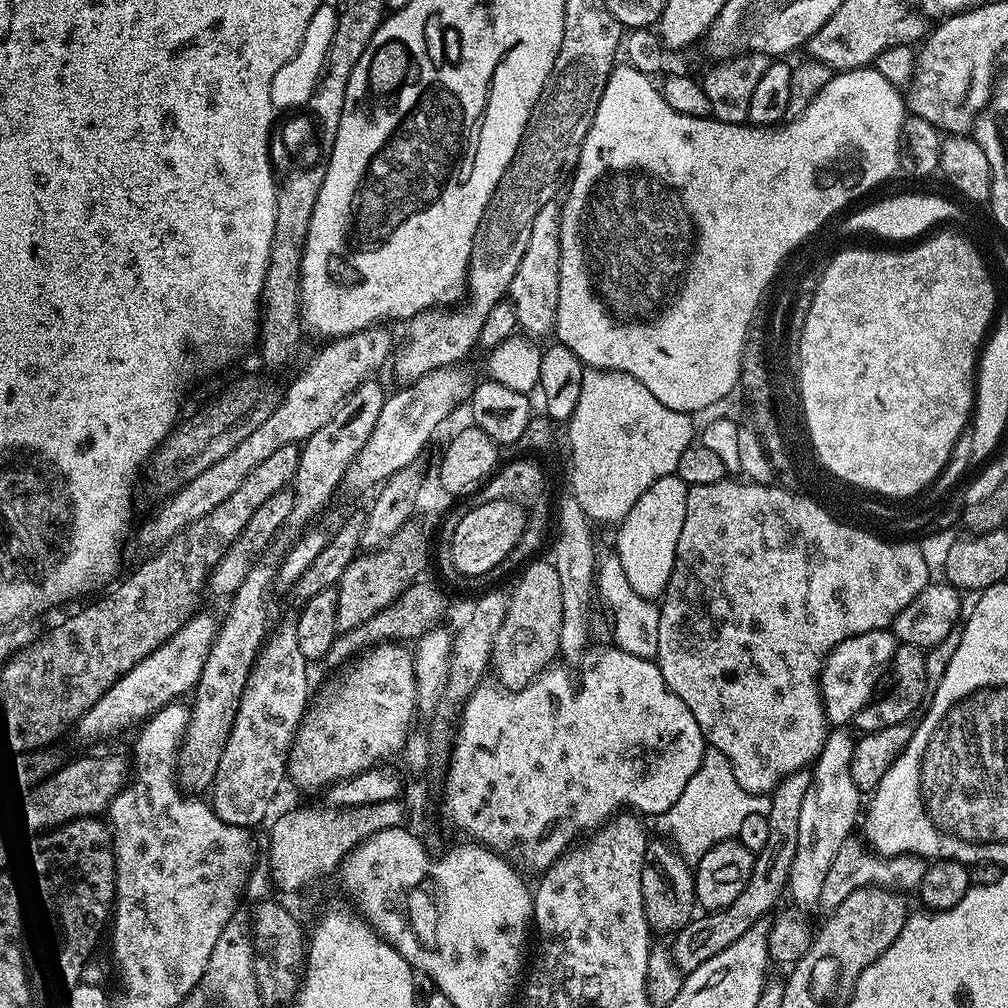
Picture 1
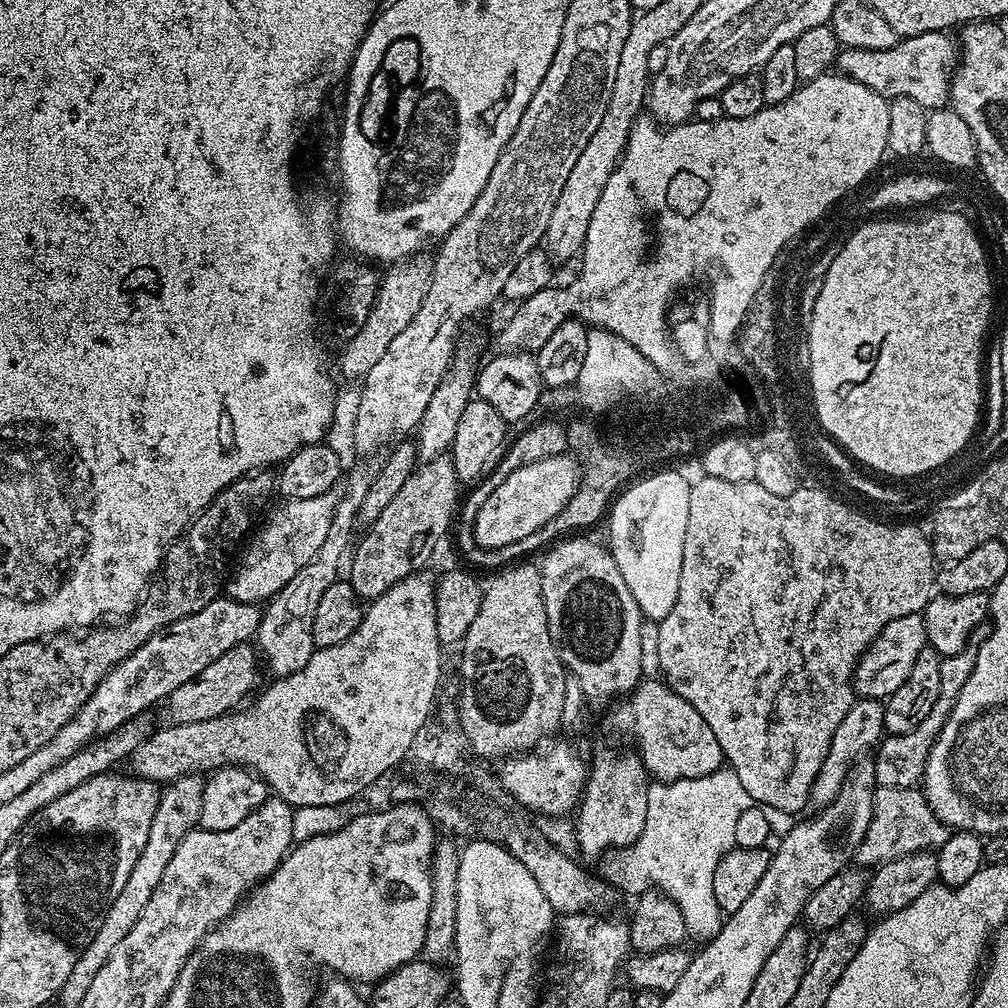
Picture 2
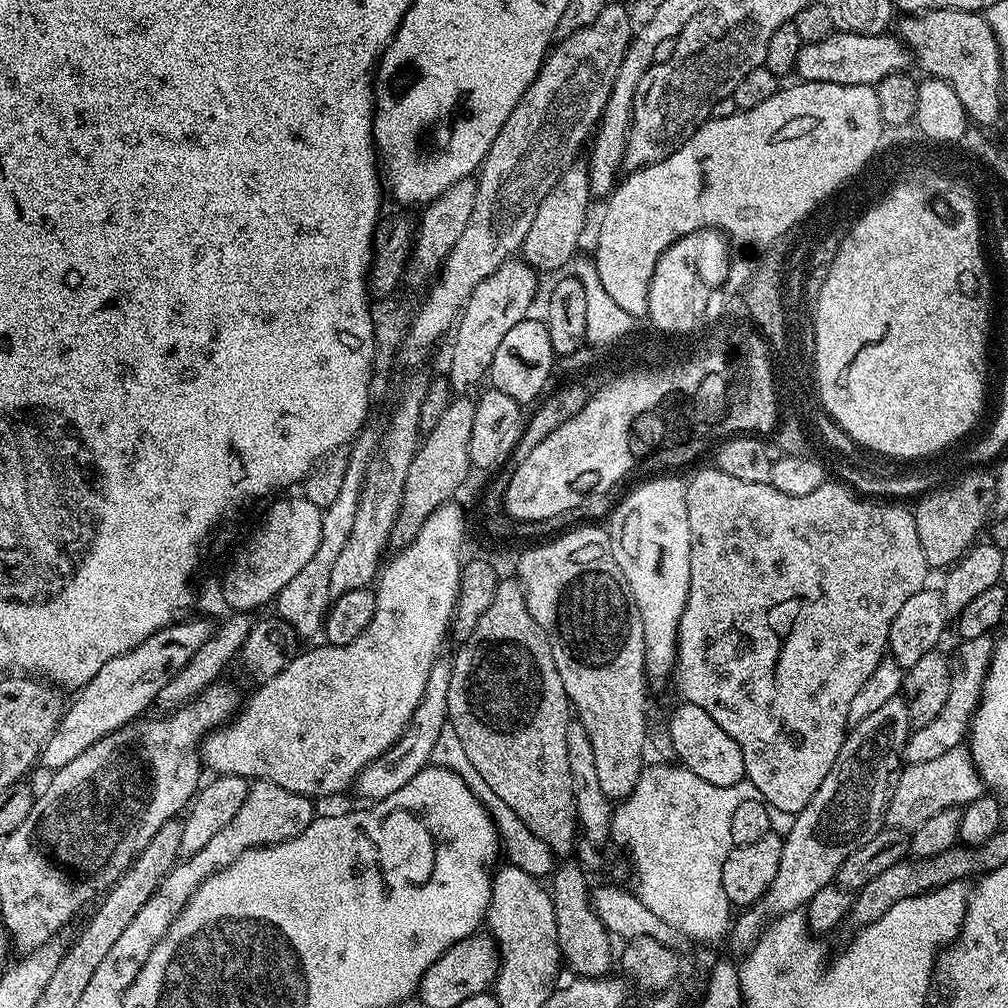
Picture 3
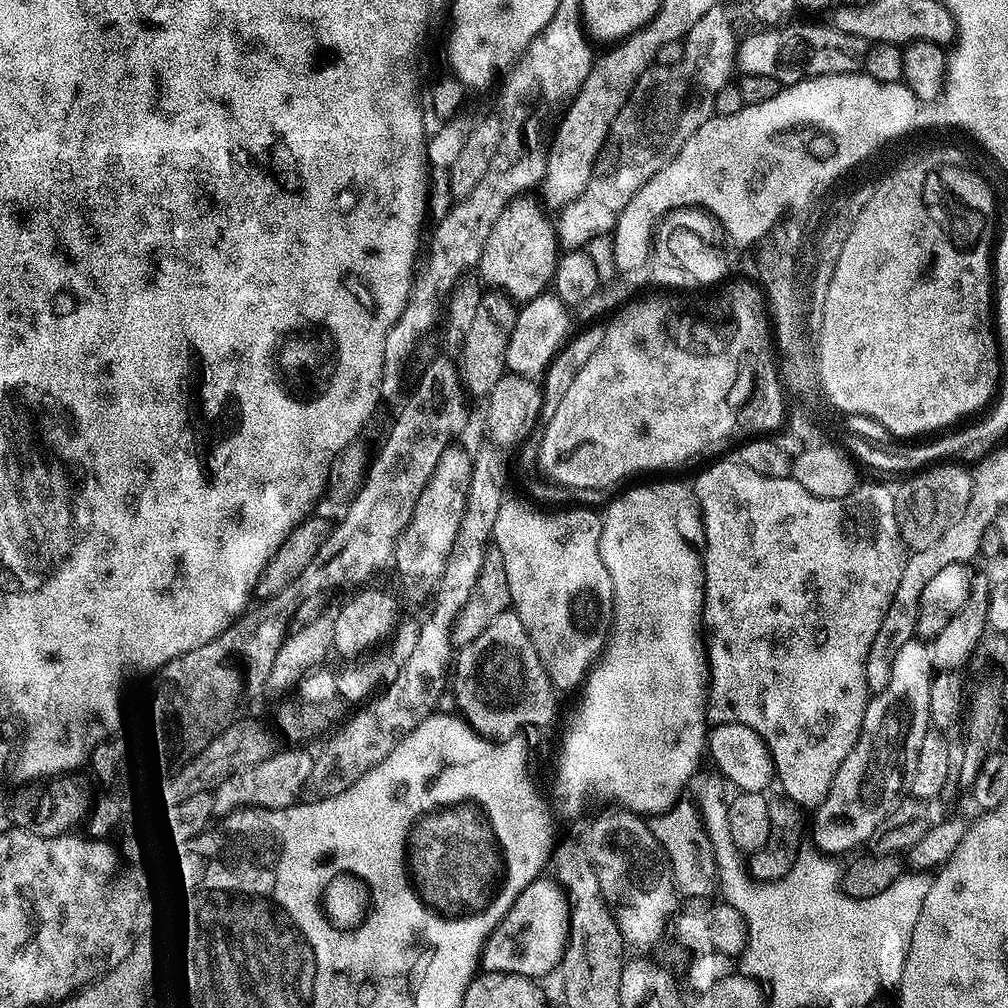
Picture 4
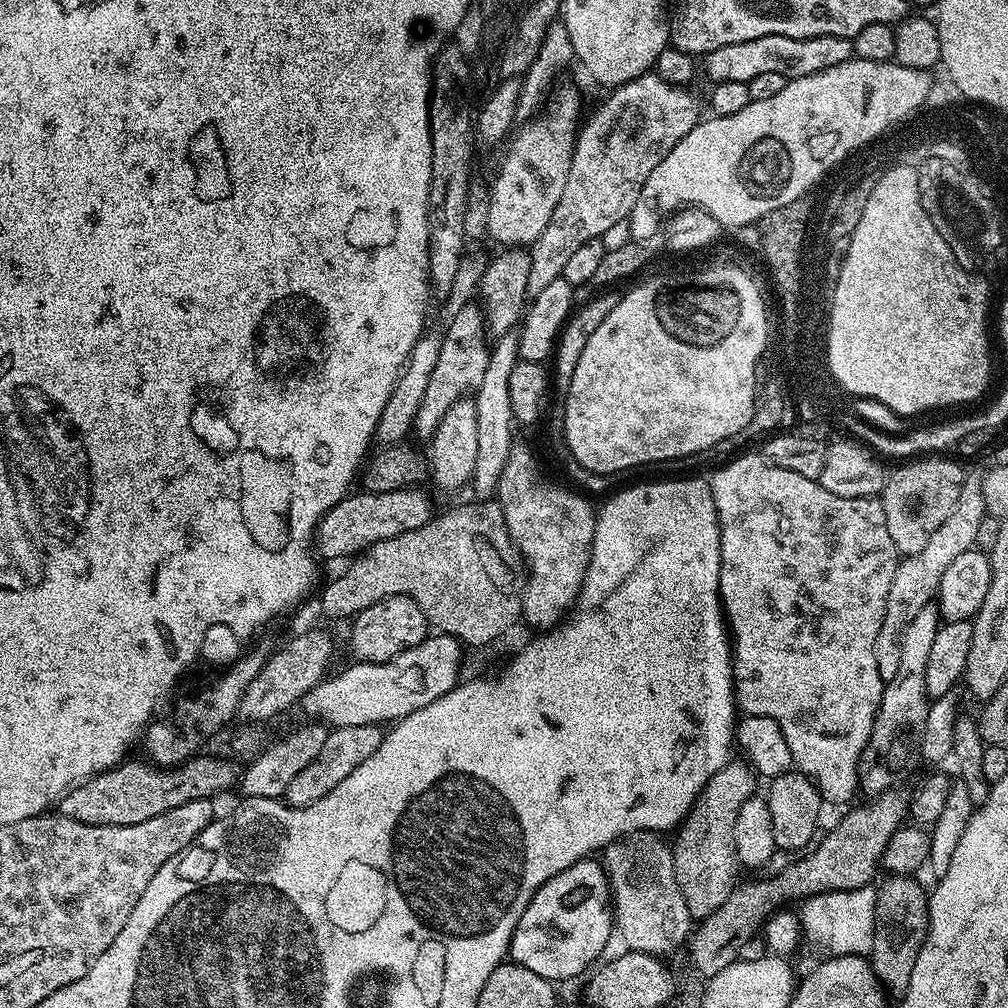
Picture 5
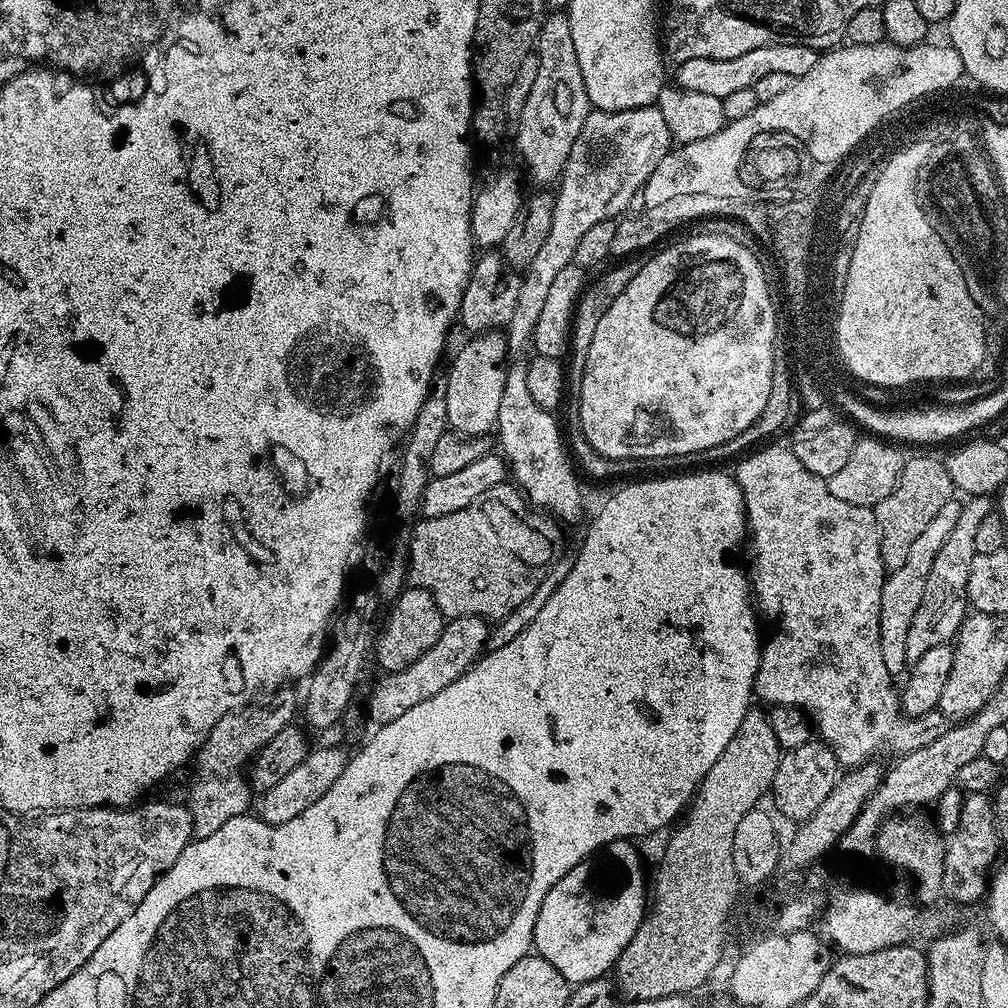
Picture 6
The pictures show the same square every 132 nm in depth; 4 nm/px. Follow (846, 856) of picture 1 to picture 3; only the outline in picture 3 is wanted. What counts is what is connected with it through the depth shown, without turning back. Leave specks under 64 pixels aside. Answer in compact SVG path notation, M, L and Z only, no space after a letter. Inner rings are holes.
M963 747L950 750L930 762L918 762L901 767L896 787L888 803L887 823L896 830L915 830L926 818L934 818L938 810L955 808L977 800L982 794L982 781L969 753Z

